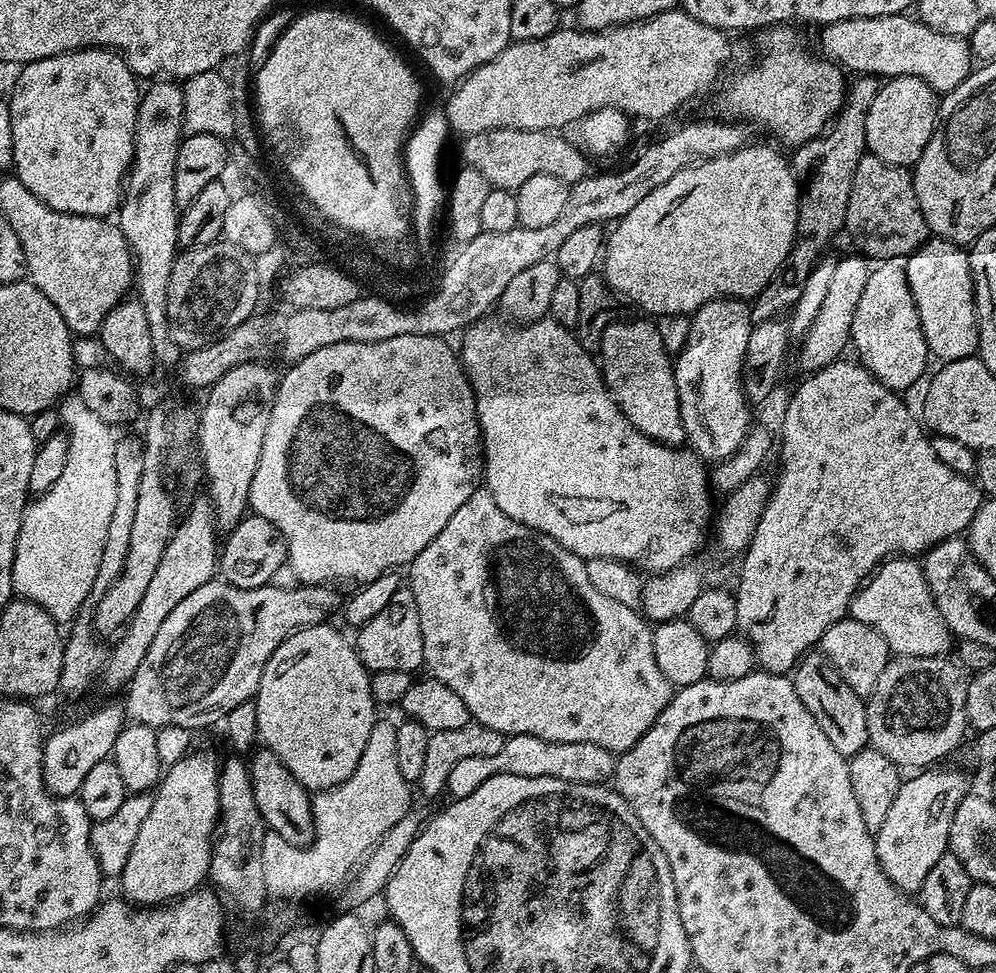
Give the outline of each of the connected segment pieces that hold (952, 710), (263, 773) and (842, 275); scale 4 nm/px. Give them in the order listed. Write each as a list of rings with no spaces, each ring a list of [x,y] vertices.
[[[896,656],[889,659],[886,670],[882,670],[878,677],[878,686],[874,686],[871,696],[867,697],[869,745],[886,754],[886,758],[901,769],[924,770],[939,765],[943,761],[940,759],[950,755],[964,740],[964,728],[969,727],[966,714],[968,680],[963,676],[965,673],[949,660],[944,656]]]
[[[263,746],[257,747],[247,761],[248,772],[252,776],[254,786],[254,802],[258,802],[258,810],[262,814],[267,831],[274,836],[286,838],[290,846],[307,848],[316,836],[314,814],[312,813],[312,796],[307,788],[286,770],[286,762],[274,754],[274,750]]]
[[[855,255],[848,256],[845,260],[837,259],[830,281],[830,294],[826,294],[826,299],[822,301],[822,306],[818,309],[810,330],[803,340],[799,341],[800,353],[797,354],[796,360],[800,363],[801,373],[822,370],[822,366],[841,359],[849,347],[852,339],[850,326],[854,322],[854,310],[858,310],[858,301],[862,299],[862,290],[866,290],[866,278],[870,271],[869,261],[863,255]]]

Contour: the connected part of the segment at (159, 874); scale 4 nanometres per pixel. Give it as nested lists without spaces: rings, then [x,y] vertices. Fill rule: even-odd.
[[[193,750],[178,762],[167,765],[154,789],[150,815],[146,817],[146,822],[142,822],[138,838],[134,841],[134,850],[130,850],[130,859],[118,878],[118,884],[124,887],[123,899],[136,906],[164,906],[195,892],[205,883],[220,819],[219,781],[220,764],[208,752]]]

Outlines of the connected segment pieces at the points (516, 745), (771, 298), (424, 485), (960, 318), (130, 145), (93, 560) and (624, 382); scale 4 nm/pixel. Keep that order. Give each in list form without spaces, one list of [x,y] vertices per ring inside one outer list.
[[[518,734],[505,739],[502,750],[493,756],[462,758],[454,770],[450,770],[447,795],[457,796],[460,802],[467,801],[474,785],[483,785],[486,778],[505,772],[530,778],[558,778],[575,784],[607,785],[616,771],[617,757],[602,746],[590,742],[550,742],[546,738],[534,738],[530,734]]]
[[[861,75],[857,80],[860,81],[853,88],[851,85],[847,89],[844,107],[827,131],[815,136],[810,142],[799,145],[793,151],[796,153],[791,153],[790,163],[796,173],[796,182],[803,186],[798,202],[796,241],[782,267],[768,279],[766,286],[751,301],[750,315],[753,321],[775,320],[794,307],[798,302],[798,294],[802,294],[806,278],[812,273],[812,267],[825,255],[827,248],[824,247],[835,238],[836,231],[844,228],[854,170],[866,155],[868,146],[864,133],[866,114],[881,85],[881,81],[875,76]]]
[[[403,336],[402,338],[390,338],[386,342],[338,342],[334,346],[314,350],[314,354],[295,361],[289,367],[292,369],[285,376],[283,373],[279,377],[276,397],[272,403],[272,413],[266,422],[266,438],[262,438],[262,454],[258,454],[258,466],[254,470],[254,482],[250,482],[248,506],[255,515],[266,518],[266,522],[274,522],[274,526],[278,526],[278,530],[284,535],[284,540],[288,544],[287,567],[289,569],[292,567],[292,572],[297,576],[297,581],[300,584],[336,586],[339,585],[339,580],[356,580],[357,585],[362,585],[367,584],[369,580],[373,580],[375,576],[381,576],[384,572],[399,569],[401,567],[399,564],[404,564],[403,566],[411,565],[413,558],[422,550],[426,550],[426,546],[430,546],[430,542],[434,542],[434,538],[438,538],[438,530],[442,530],[442,526],[446,526],[446,522],[450,522],[450,517],[458,511],[458,506],[462,506],[462,502],[466,502],[466,498],[470,498],[470,494],[474,494],[474,490],[481,487],[484,457],[482,455],[480,419],[476,413],[476,396],[472,393],[472,383],[468,380],[468,373],[464,371],[464,365],[459,355],[448,343],[447,339],[438,336]]]
[[[929,238],[924,241],[924,245],[907,257],[904,269],[912,297],[918,306],[918,318],[922,322],[922,334],[926,338],[929,353],[935,359],[937,356],[940,362],[976,356],[980,351],[980,331],[976,317],[974,282],[967,251],[961,245],[952,244],[949,240]]]
[[[79,48],[76,52],[58,54],[50,58],[35,60],[23,65],[19,69],[20,77],[16,80],[16,85],[12,88],[12,100],[7,101],[10,110],[10,126],[12,127],[12,137],[14,138],[14,154],[12,155],[12,168],[14,174],[46,206],[50,206],[59,212],[66,214],[78,214],[79,216],[102,216],[111,217],[119,209],[121,197],[124,194],[125,177],[132,166],[132,156],[135,154],[135,128],[136,119],[139,114],[139,104],[142,95],[142,88],[136,84],[138,78],[126,66],[126,62],[117,52],[106,48]]]
[[[81,407],[79,411],[80,429],[76,436],[74,432],[74,443],[68,453],[66,470],[62,470],[62,478],[58,478],[48,492],[37,495],[24,509],[12,567],[13,593],[42,606],[61,626],[71,625],[77,619],[76,611],[83,606],[84,599],[92,596],[102,558],[102,546],[106,542],[106,530],[110,526],[110,514],[114,514],[114,497],[118,495],[118,482],[114,478],[117,433],[112,433],[115,432],[113,425],[102,422],[94,410]]]
[[[621,318],[606,326],[600,339],[598,367],[608,393],[636,429],[651,440],[657,440],[659,444],[680,446],[685,443],[686,437],[680,413],[674,360],[662,346],[662,337],[658,334],[655,323],[648,320]]]

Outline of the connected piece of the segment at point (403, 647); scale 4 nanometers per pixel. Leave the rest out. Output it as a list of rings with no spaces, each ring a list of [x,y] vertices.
[[[402,586],[390,598],[390,602],[379,614],[370,618],[355,633],[354,643],[360,660],[369,673],[382,670],[402,670],[415,673],[424,662],[422,654],[422,626],[418,626],[418,606],[414,602],[411,588]]]

